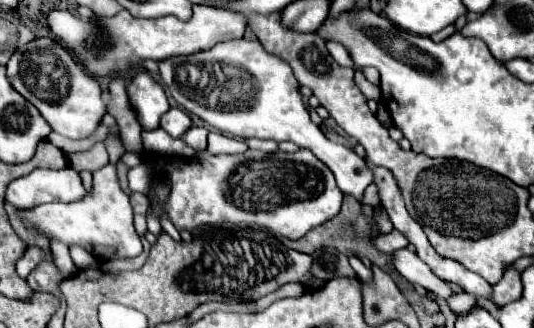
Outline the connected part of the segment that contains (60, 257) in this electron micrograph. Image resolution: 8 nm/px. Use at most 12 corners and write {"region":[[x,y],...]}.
{"region":[[52,244],[54,264],[64,278],[77,271],[64,244]]}

